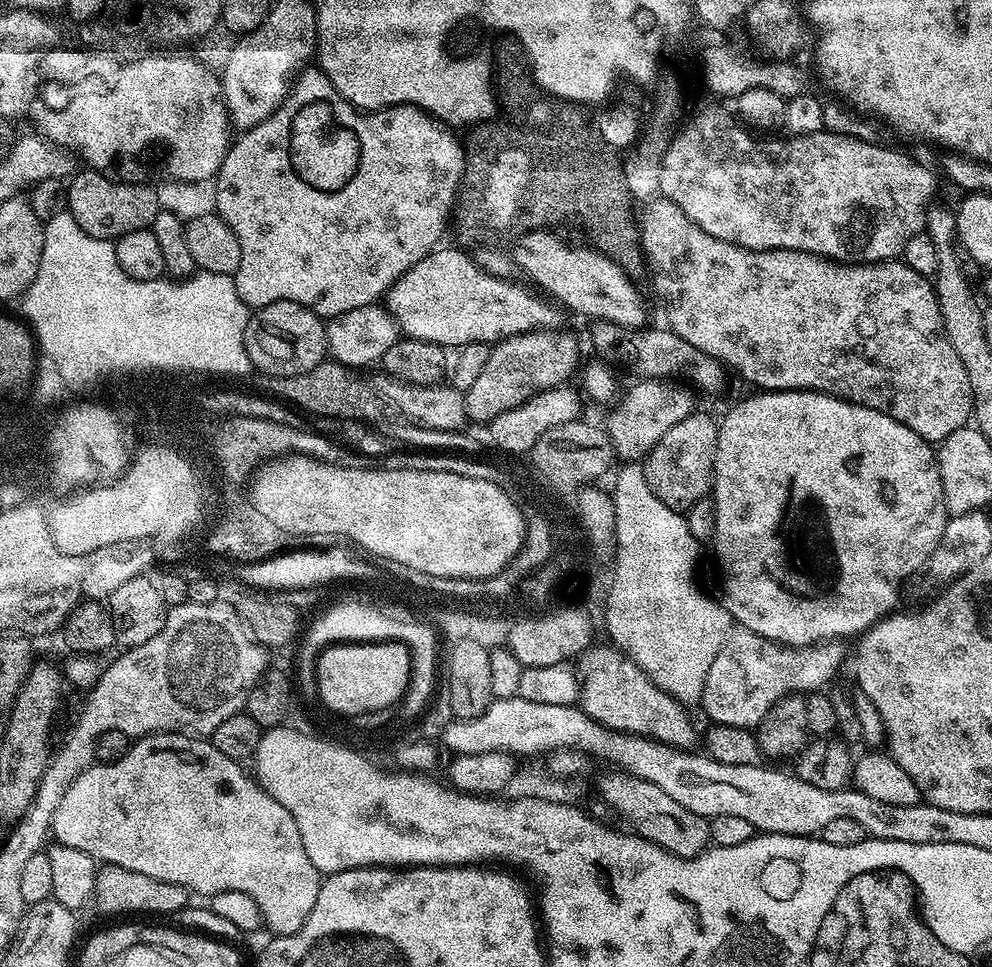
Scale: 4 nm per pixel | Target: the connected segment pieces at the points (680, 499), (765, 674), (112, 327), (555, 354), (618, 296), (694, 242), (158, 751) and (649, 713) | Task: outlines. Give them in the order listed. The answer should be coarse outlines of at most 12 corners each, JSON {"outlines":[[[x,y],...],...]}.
{"outlines":[[[695,410],[643,461],[650,490],[684,514],[709,495],[717,417]],[[733,630],[706,674],[712,724],[755,729],[830,683],[842,645]],[[67,210],[22,297],[64,376],[253,371],[233,277],[135,280]],[[509,336],[464,392],[464,415],[487,426],[537,392],[567,385],[572,336]],[[552,230],[514,244],[515,267],[557,305],[646,324],[633,277]],[[639,221],[667,327],[929,442],[973,419],[929,277]],[[141,736],[93,763],[55,843],[289,936],[322,873],[211,739]],[[619,648],[578,657],[579,707],[602,726],[695,749],[689,709]]]}

